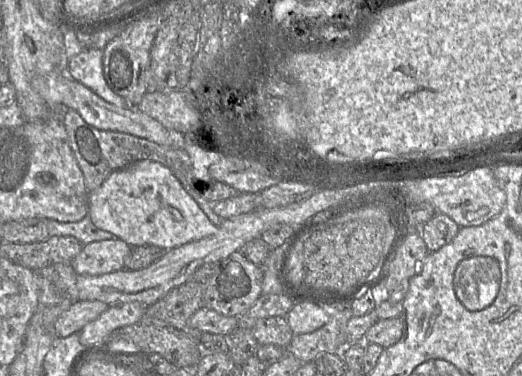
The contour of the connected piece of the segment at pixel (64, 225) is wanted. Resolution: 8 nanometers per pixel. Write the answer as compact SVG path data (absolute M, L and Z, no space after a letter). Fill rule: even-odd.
M88 214L76 222L59 222L56 220L47 220L47 226L50 236L74 237L83 245L95 241L117 239L110 232L97 228Z

